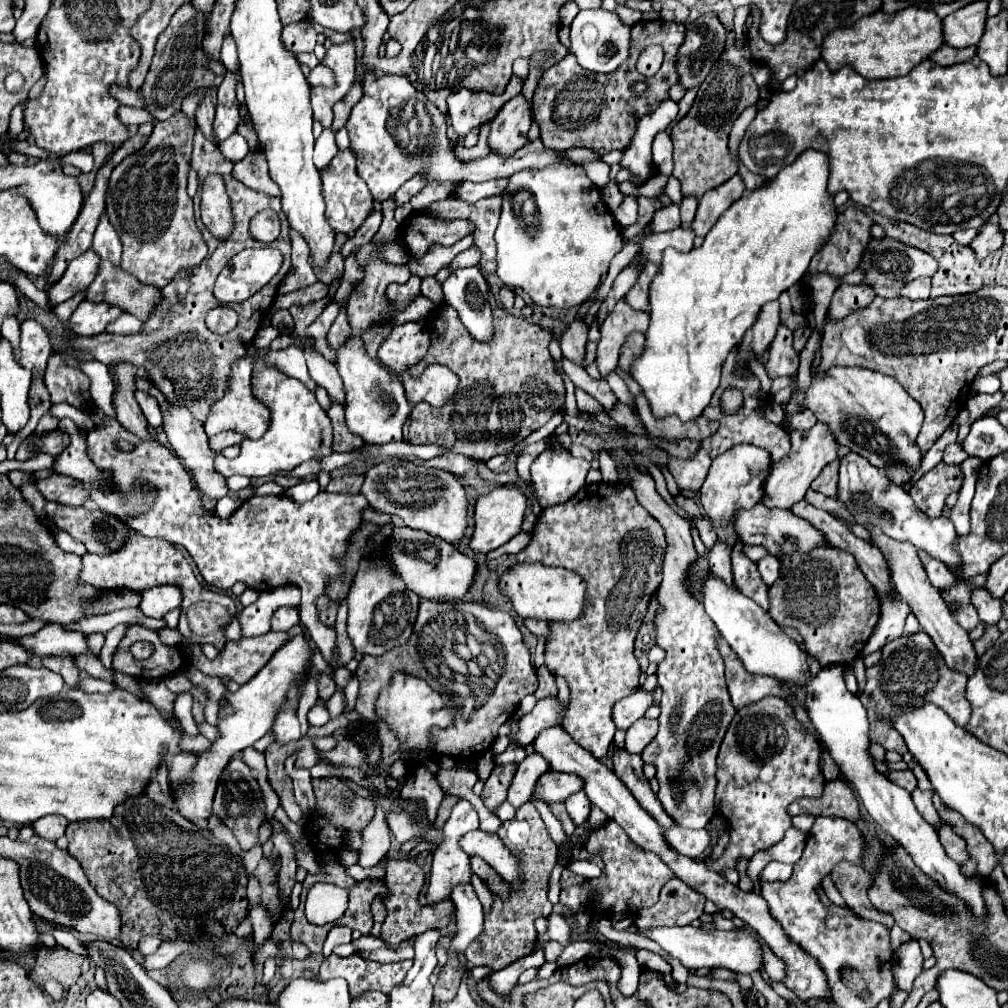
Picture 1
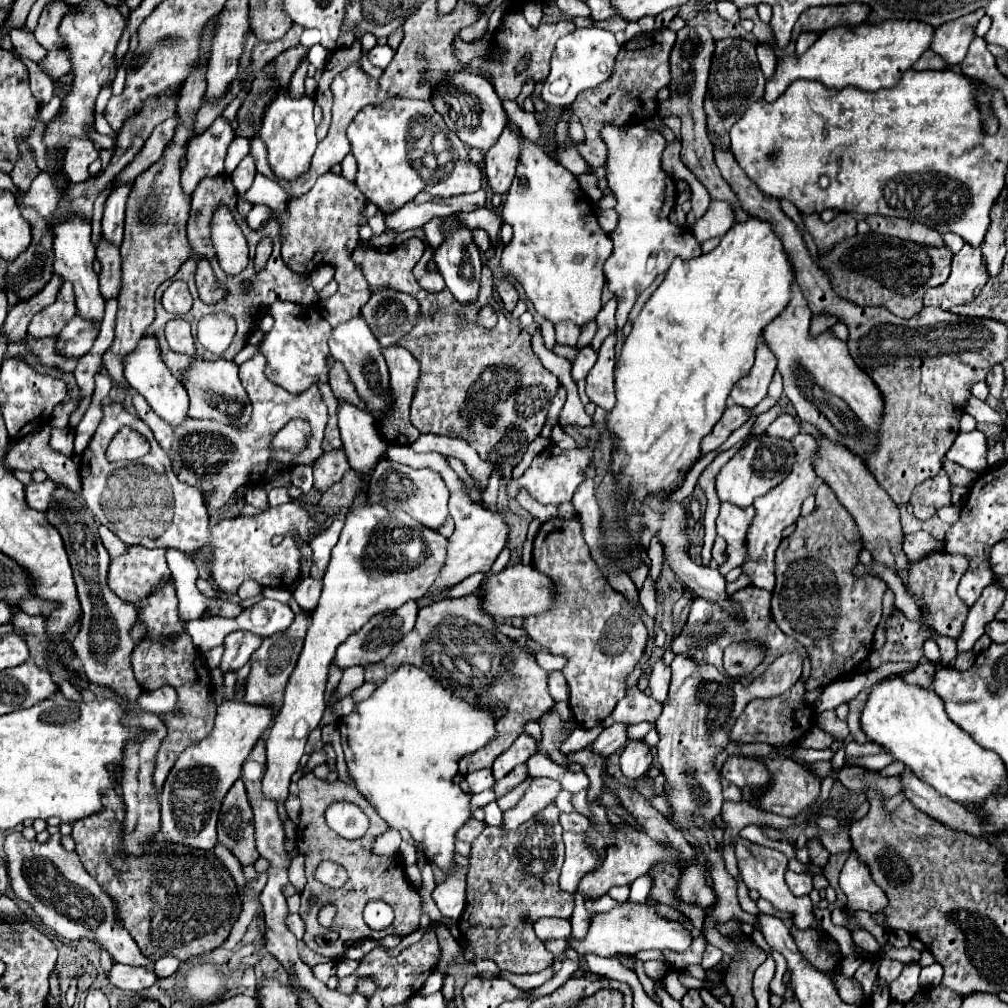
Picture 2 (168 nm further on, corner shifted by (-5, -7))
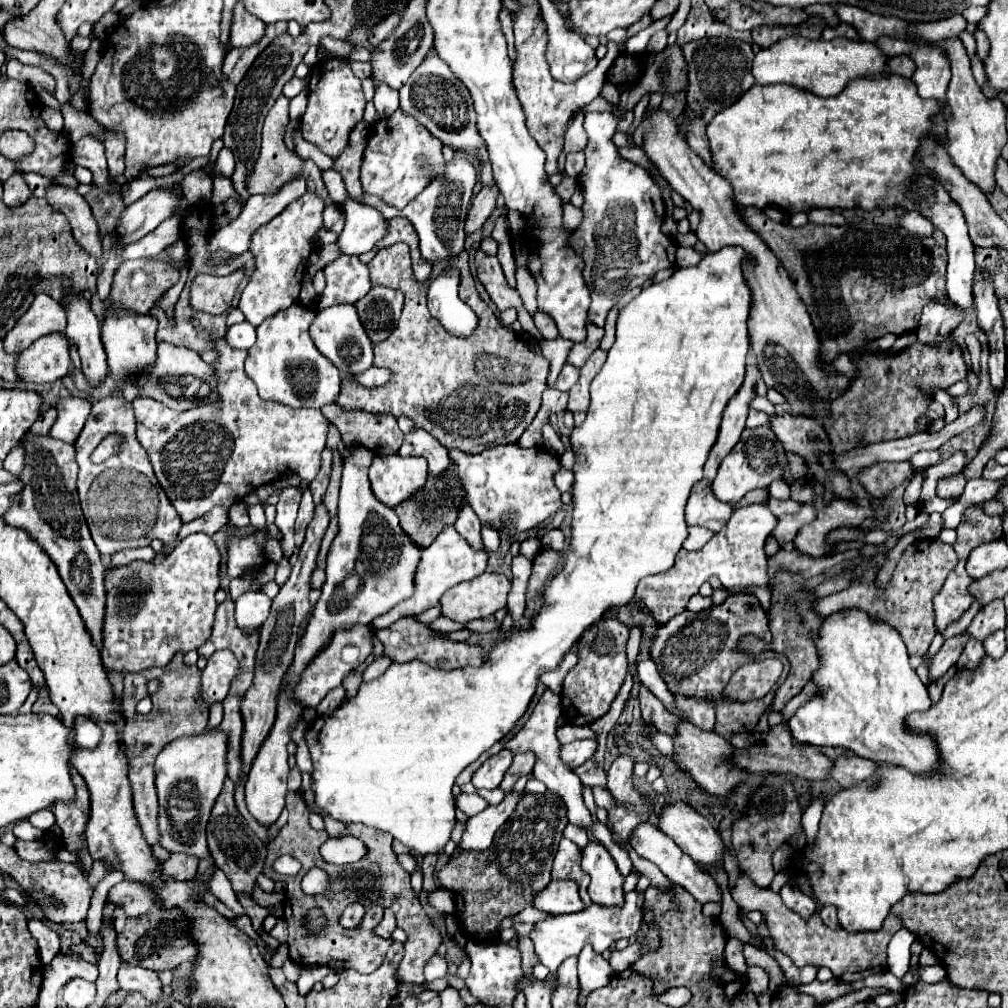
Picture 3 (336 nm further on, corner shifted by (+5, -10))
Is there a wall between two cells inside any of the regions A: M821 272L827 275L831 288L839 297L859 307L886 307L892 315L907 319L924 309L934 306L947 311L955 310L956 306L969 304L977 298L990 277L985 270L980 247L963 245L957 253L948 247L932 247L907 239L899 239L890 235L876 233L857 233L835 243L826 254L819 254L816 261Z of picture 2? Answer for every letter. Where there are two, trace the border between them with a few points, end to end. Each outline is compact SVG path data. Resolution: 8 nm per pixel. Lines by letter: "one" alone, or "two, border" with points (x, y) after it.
A: two, border (956, 253), (952, 258), (948, 276), (942, 283), (932, 286), (923, 296), (924, 305)

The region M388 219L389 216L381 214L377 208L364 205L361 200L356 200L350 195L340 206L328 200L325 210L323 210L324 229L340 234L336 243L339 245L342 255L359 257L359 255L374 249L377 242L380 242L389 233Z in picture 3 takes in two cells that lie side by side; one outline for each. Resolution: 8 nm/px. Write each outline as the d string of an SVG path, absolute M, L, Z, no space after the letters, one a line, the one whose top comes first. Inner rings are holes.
M350 195L340 207L346 216L345 226L336 242L342 255L359 257L374 249L377 242L389 233L389 216L381 214L377 208L364 205Z
M327 201L323 210L324 229L340 234L345 226L346 216L342 207Z

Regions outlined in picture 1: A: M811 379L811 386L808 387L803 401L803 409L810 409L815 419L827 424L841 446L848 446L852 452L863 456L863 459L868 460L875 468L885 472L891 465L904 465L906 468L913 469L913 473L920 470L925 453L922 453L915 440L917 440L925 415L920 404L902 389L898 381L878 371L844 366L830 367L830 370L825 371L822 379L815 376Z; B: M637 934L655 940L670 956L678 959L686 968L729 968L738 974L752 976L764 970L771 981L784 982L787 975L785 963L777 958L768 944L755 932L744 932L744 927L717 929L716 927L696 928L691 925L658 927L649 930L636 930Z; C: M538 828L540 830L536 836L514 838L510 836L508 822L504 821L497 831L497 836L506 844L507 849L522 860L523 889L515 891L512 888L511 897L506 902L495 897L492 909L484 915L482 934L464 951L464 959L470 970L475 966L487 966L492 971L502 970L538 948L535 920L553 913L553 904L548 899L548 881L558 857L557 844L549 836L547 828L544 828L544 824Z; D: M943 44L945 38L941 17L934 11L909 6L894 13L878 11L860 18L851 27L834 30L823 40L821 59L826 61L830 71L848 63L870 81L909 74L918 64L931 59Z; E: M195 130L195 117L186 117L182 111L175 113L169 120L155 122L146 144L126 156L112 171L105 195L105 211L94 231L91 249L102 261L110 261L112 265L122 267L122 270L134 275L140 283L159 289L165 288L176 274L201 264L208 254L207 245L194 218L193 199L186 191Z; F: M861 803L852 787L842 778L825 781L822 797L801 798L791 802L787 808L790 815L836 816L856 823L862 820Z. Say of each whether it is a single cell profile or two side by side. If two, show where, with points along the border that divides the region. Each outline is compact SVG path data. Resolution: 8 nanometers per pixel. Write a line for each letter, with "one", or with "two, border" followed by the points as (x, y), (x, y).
A: one
B: two, border (758, 935), (759, 943), (763, 949), (764, 970)
C: one
D: one
E: two, border (104, 213), (107, 215), (121, 243), (121, 266)
F: one

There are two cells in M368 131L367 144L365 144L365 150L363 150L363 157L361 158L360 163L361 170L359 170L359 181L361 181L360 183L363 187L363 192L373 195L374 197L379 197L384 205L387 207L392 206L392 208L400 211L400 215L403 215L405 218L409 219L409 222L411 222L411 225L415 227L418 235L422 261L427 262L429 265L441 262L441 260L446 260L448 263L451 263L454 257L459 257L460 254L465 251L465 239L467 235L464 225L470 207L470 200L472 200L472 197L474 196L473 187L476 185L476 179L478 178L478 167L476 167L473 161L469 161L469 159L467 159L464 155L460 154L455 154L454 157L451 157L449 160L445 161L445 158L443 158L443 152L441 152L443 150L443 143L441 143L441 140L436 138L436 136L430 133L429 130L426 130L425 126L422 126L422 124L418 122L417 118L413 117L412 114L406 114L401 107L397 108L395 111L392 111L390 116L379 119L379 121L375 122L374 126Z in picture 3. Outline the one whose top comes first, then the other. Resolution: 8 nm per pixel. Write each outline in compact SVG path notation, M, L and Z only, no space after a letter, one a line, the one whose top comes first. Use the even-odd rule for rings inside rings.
M401 107L392 111L390 116L379 119L368 131L359 181L364 193L379 197L387 207L404 210L430 182L445 177L446 161L441 152L443 143Z
M455 154L454 157L446 161L445 177L436 178L429 186L422 190L421 194L413 198L404 210L400 211L400 215L409 219L411 225L415 227L418 235L421 259L429 265L433 265L441 260L452 262L454 257L459 257L465 251L466 232L464 225L466 216L470 207L470 200L474 196L473 187L476 185L478 178L478 167L473 161L469 161L464 155Z

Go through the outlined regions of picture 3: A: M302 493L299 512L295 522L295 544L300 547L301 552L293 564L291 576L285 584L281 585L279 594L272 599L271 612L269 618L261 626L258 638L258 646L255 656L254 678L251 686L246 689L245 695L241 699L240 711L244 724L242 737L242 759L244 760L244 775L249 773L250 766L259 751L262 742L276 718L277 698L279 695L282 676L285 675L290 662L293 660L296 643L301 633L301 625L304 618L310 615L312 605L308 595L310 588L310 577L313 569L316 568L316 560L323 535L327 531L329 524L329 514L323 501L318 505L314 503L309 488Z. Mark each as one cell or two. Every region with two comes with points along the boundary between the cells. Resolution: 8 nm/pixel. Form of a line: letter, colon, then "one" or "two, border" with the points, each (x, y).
A: two, border (315, 504), (310, 522), (306, 526), (301, 546)

